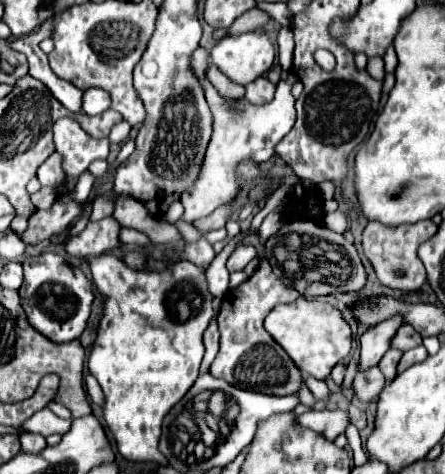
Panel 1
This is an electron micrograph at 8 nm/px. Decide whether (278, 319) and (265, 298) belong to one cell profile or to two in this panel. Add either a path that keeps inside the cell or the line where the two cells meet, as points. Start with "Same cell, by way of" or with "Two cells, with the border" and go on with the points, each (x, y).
Two cells, with the border (302, 295), (300, 298), (297, 298), (296, 302), (277, 304), (265, 318), (264, 327), (273, 337), (273, 340), (285, 350), (304, 376)

